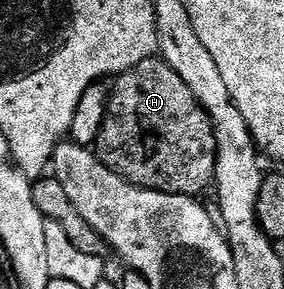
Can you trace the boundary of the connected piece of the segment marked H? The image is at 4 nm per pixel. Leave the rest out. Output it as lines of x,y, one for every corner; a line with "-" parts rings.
160,56
145,58
139,64
135,64
135,68
131,68
126,74
116,75
114,86
111,86
109,95
109,107
105,113
103,120
103,128
99,132
95,143
95,153
100,158
103,165
111,168
121,178
126,178
131,184
141,186
145,190
154,190
155,192
163,192
164,194
188,194
190,196
201,196
205,189
214,185
217,177
217,141
215,140
215,132
211,120
207,116
207,112
201,107
200,100
191,92
191,88
187,88
187,84
183,82
183,76
179,76
179,72
175,72
175,68
171,68

